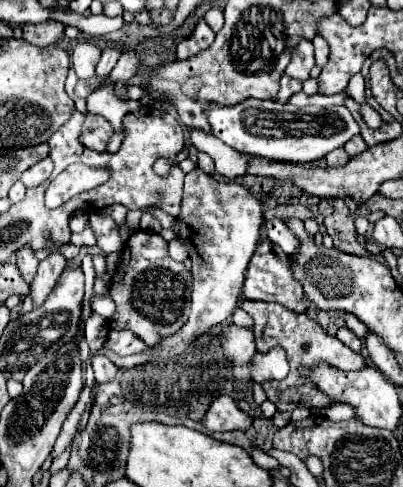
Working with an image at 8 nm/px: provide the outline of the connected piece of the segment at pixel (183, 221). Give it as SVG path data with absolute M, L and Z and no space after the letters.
M200 168L186 174L180 216L174 220L174 232L176 240L186 246L188 258L192 260L192 310L186 326L182 326L180 332L164 338L162 354L150 360L174 358L198 336L206 334L212 326L224 322L232 314L242 292L244 272L260 240L264 208L264 198L256 198L248 186L236 180L226 182L214 174L202 172Z

